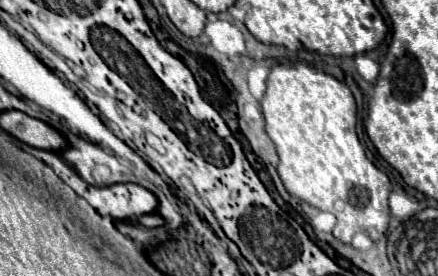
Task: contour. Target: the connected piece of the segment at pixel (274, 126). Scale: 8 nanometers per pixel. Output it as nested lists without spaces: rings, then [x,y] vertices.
[[[282,62],[272,66],[266,80],[266,94],[260,100],[260,106],[266,118],[266,132],[280,156],[278,172],[286,190],[318,210],[332,212],[338,220],[332,234],[338,240],[350,242],[356,232],[364,232],[372,240],[382,238],[390,220],[388,196],[392,186],[388,176],[366,158],[364,148],[356,136],[356,102],[350,88],[314,66]]]

